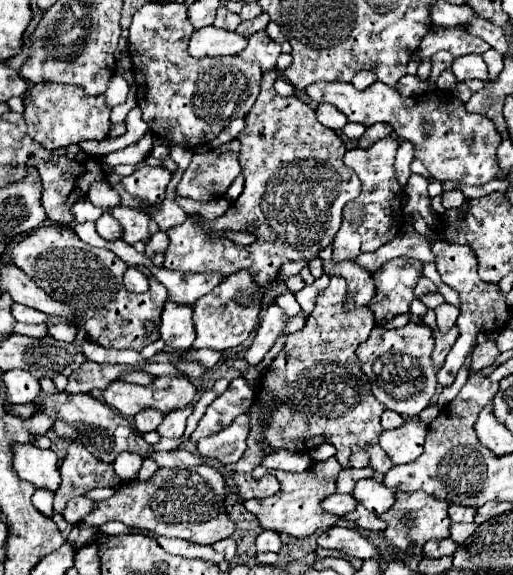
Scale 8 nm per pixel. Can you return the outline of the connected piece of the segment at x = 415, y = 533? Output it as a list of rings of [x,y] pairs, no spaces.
[[[396,492],[394,506],[388,512],[384,512],[380,518],[386,522],[384,530],[386,540],[406,554],[420,554],[422,546],[428,540],[448,538],[448,526],[450,526],[448,502],[436,500],[426,492]]]

